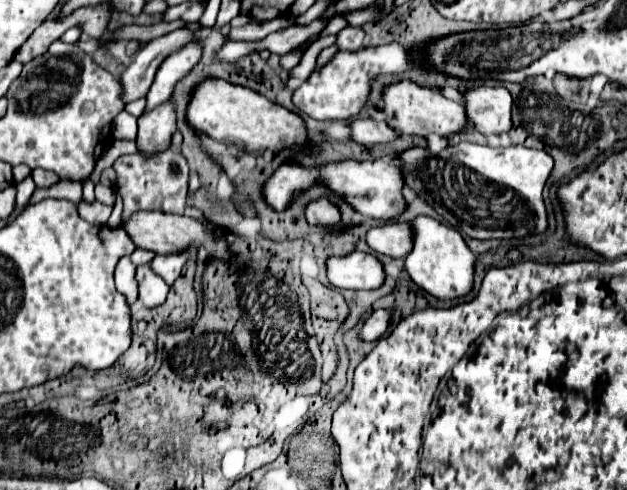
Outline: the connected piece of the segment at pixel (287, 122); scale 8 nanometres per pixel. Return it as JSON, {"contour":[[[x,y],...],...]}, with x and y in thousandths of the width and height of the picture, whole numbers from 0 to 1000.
{"contour":[[[329,161],[313,178],[300,214],[300,247],[319,271],[364,300],[392,304],[399,316],[415,316],[421,304],[475,304],[491,292],[485,247],[472,231],[453,222],[450,214],[437,214],[434,206],[405,190],[396,178],[370,173],[354,161]]]}

